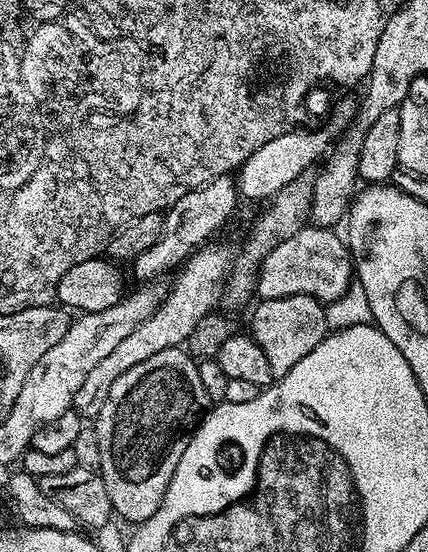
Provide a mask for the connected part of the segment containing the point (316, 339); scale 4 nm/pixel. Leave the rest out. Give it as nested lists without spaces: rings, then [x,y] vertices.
[[[309,295],[260,299],[251,308],[253,311],[250,334],[262,348],[266,362],[270,364],[273,380],[290,373],[290,369],[294,369],[294,365],[298,365],[298,361],[302,361],[302,357],[306,357],[306,353],[310,353],[310,349],[314,349],[330,334],[324,309],[325,304]]]

